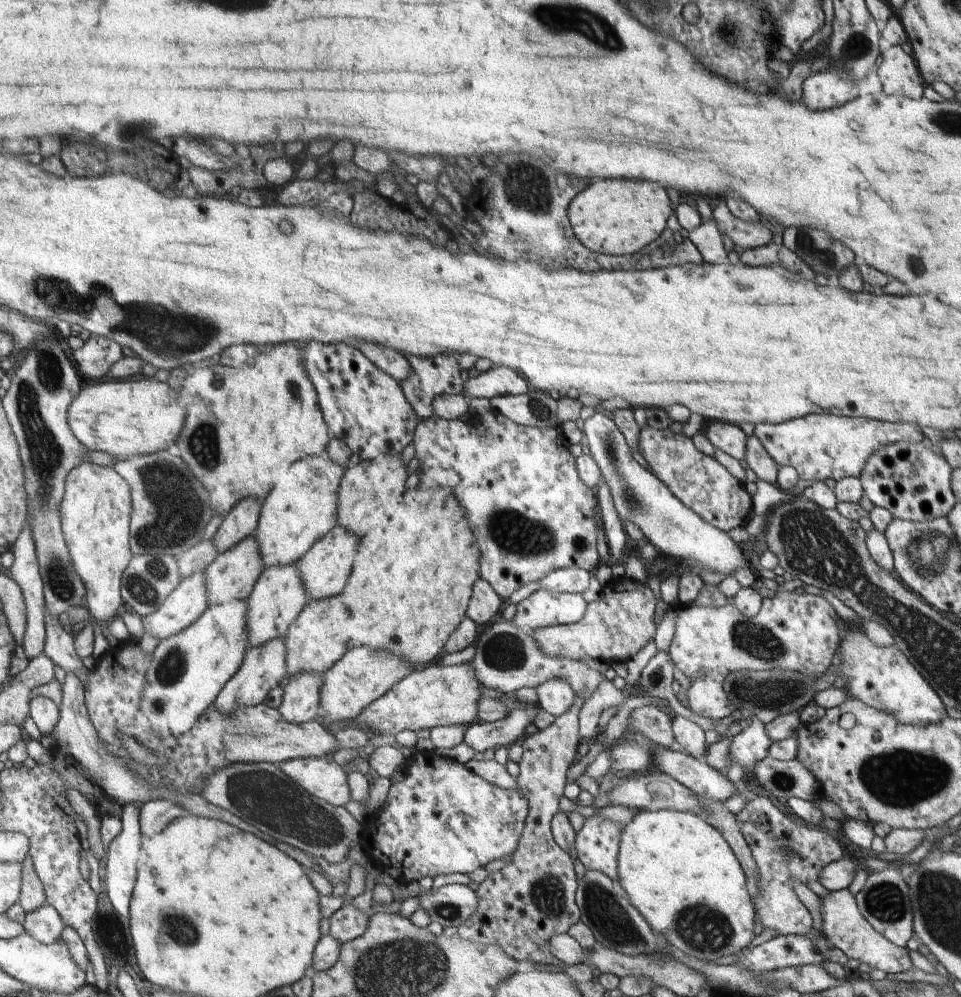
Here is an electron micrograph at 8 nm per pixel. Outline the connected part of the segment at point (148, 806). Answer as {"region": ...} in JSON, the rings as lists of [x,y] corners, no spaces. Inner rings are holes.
{"region":[[[157,799],[142,804],[139,810],[139,827],[142,838],[150,838],[162,832],[164,827],[184,814],[186,814],[185,808],[170,799]]]}

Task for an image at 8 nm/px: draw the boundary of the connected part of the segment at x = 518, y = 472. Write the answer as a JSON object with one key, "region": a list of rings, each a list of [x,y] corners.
{"region":[[[496,410],[488,411],[481,417],[476,424],[469,424],[468,421],[463,422],[460,419],[442,419],[432,415],[430,418],[421,420],[421,423],[418,424],[417,436],[414,439],[415,454],[420,459],[418,468],[420,472],[420,487],[434,492],[441,488],[450,489],[465,506],[467,517],[470,520],[474,520],[474,532],[478,532],[478,540],[482,540],[482,545],[479,546],[481,550],[480,578],[487,580],[499,595],[508,600],[510,595],[523,584],[541,580],[541,578],[549,575],[552,571],[557,571],[561,568],[580,567],[590,573],[590,570],[594,570],[598,566],[596,500],[594,500],[592,487],[587,485],[581,478],[578,478],[579,472],[576,472],[574,454],[566,446],[566,440],[558,434],[559,430],[554,430],[554,427],[540,428],[519,425]]]}

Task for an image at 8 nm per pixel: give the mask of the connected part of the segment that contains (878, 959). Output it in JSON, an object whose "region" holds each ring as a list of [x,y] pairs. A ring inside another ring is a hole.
{"region":[[[840,889],[839,891],[828,891],[825,896],[821,896],[823,908],[823,931],[822,934],[831,942],[832,946],[838,947],[849,959],[858,960],[862,964],[868,964],[874,970],[882,970],[888,975],[904,972],[914,967],[906,948],[892,944],[885,936],[882,936],[864,917],[858,908],[855,896],[849,889]]]}

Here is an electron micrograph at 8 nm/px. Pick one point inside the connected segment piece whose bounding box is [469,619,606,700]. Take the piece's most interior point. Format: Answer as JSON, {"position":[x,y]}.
{"position":[506,658]}

